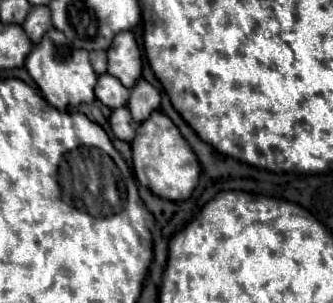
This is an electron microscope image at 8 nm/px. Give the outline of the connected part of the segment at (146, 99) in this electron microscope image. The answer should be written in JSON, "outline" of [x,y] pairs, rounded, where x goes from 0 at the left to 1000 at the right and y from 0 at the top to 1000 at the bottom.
{"outline":[[[429,254],[411,261],[411,274],[393,287],[393,327],[387,327],[387,366],[411,406],[435,399],[465,360],[477,360],[477,300],[441,274]]]}

